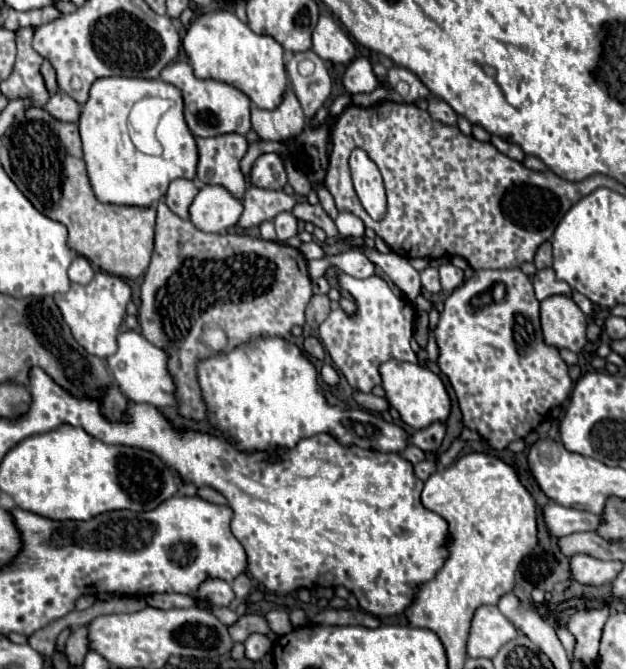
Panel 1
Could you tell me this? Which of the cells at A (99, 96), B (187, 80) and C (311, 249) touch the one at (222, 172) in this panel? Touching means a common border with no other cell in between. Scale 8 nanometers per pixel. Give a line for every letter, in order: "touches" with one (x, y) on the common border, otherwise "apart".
A: touches (198, 158)
B: touches (221, 135)
C: apart

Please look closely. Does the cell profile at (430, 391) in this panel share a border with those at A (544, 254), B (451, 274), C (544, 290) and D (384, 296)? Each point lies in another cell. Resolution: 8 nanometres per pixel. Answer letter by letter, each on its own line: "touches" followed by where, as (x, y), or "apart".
A: apart
B: apart
C: apart
D: touches (397, 360)

